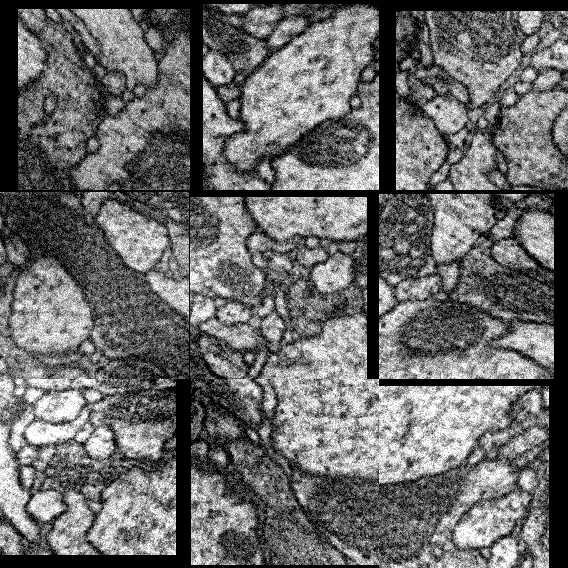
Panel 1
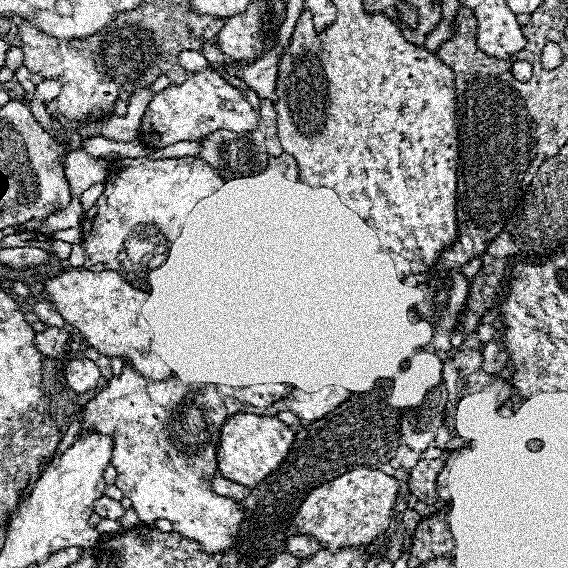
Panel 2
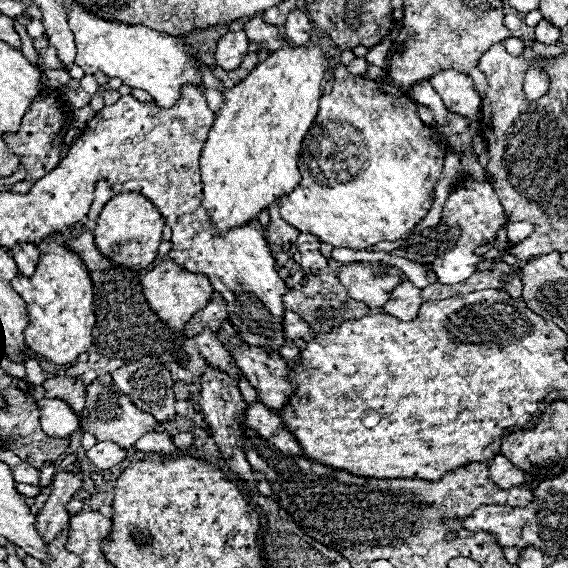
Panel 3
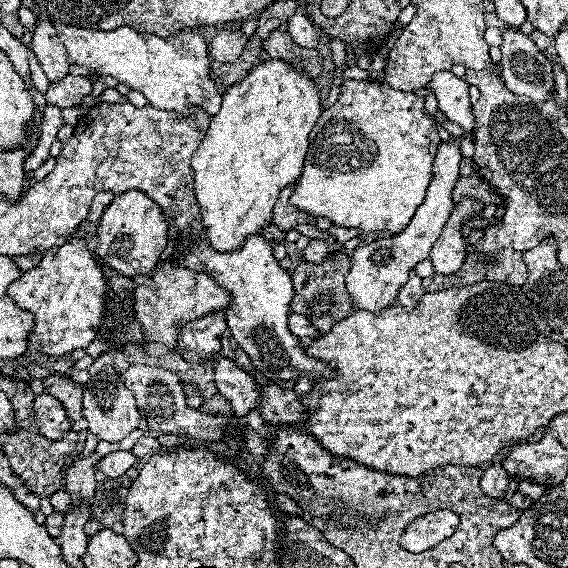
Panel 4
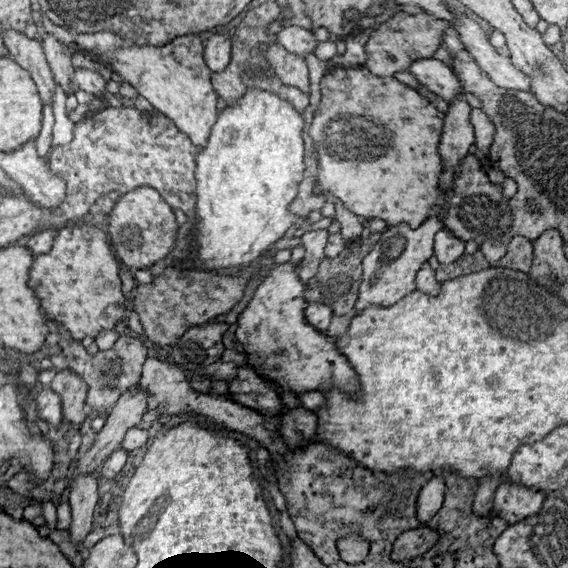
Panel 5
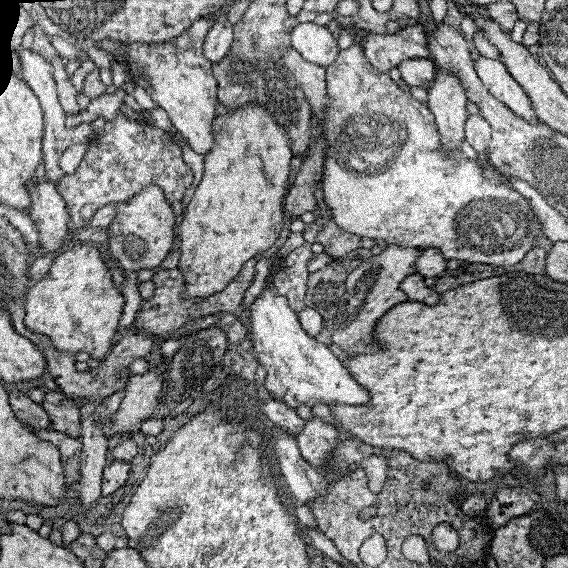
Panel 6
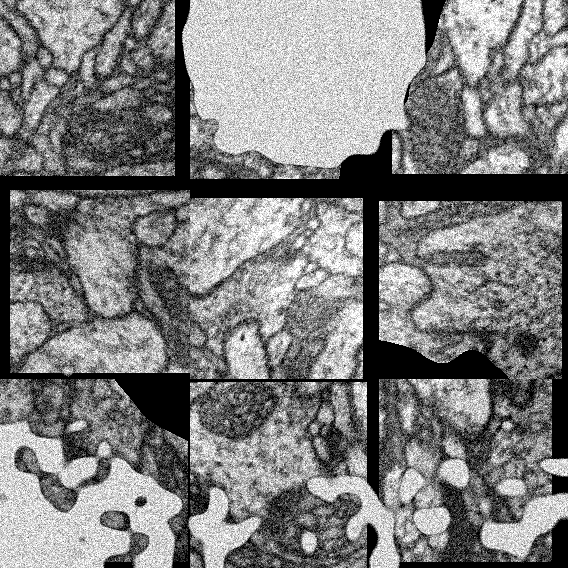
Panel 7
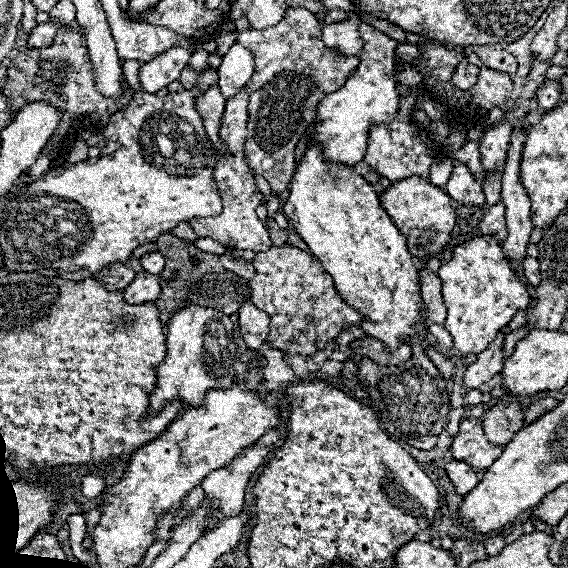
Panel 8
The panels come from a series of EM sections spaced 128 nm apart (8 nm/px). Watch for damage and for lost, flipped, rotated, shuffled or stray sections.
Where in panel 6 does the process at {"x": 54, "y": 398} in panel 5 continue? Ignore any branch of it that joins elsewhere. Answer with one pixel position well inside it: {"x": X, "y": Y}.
{"x": 31, "y": 414}

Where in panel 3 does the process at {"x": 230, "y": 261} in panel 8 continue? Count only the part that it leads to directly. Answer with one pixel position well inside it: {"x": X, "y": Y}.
{"x": 307, "y": 259}

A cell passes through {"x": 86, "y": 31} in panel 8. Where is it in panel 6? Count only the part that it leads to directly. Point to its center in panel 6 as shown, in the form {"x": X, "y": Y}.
{"x": 447, "y": 101}

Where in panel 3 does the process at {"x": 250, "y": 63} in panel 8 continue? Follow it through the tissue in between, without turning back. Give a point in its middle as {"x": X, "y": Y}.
{"x": 298, "y": 26}

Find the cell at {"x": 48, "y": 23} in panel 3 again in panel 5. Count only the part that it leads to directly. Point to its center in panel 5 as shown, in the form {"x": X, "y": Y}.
{"x": 59, "y": 58}

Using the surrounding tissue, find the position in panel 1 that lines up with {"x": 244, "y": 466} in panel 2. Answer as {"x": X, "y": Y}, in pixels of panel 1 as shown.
{"x": 115, "y": 224}

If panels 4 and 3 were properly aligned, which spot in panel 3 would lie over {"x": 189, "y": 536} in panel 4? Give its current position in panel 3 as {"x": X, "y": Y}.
{"x": 182, "y": 531}

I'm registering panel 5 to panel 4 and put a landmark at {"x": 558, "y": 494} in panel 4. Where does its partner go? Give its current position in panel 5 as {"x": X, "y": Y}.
{"x": 556, "y": 495}

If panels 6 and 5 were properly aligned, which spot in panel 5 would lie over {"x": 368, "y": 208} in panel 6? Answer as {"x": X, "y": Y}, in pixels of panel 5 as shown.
{"x": 380, "y": 188}

